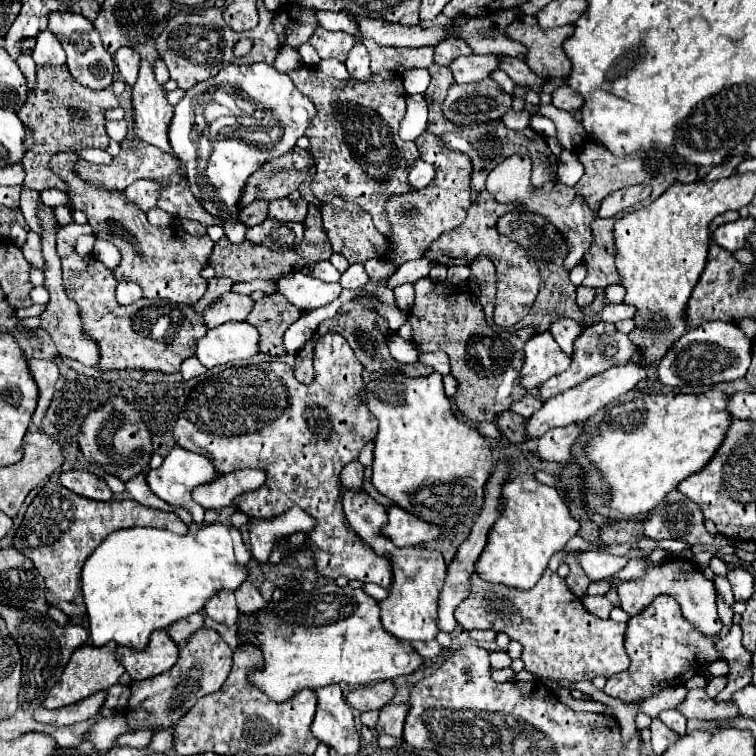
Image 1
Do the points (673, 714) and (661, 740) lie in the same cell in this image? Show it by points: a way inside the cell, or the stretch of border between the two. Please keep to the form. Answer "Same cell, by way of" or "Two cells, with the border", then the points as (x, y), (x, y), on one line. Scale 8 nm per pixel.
Two cells, with the border (657, 717), (660, 721), (662, 721), (662, 723), (665, 723), (668, 727), (670, 727), (672, 731), (675, 731), (675, 734), (681, 736)

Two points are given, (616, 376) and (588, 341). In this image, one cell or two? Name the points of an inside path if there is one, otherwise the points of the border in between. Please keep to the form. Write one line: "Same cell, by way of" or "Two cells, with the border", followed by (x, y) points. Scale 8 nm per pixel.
Two cells, with the border (560, 393), (572, 389), (572, 387), (577, 387), (580, 383), (592, 377), (601, 375), (610, 367), (623, 365), (628, 361), (638, 358)

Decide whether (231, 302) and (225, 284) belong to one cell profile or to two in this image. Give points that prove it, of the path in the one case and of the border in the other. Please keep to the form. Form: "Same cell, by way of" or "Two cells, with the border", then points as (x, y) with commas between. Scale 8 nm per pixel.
Two cells, with the border (202, 314), (212, 303), (215, 303), (215, 300), (218, 300), (219, 298), (221, 298), (222, 295), (231, 292)

